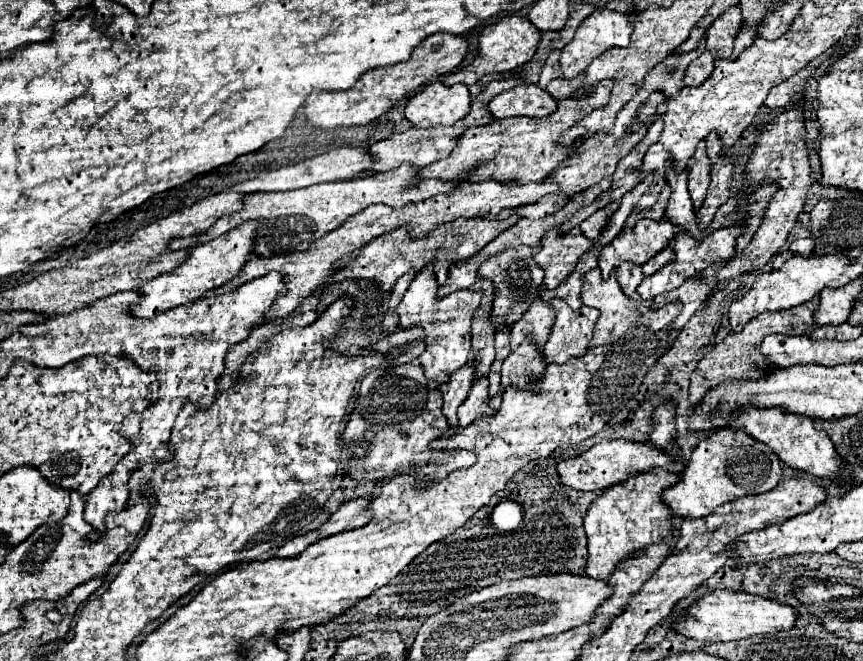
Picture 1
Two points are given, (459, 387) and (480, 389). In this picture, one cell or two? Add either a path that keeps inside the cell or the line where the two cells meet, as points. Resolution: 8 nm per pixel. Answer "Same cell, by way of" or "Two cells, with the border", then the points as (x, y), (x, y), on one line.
Two cells, with the border (458, 429), (457, 409), (466, 401), (466, 398), (468, 398), (468, 394), (470, 393), (470, 390), (473, 386), (473, 381), (476, 380)

